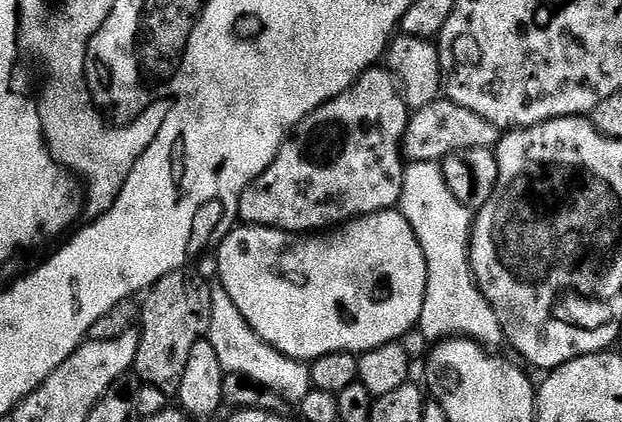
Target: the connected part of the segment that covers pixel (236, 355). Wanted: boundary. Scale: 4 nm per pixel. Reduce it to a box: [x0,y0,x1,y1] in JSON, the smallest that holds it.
[207,286,313,402]

